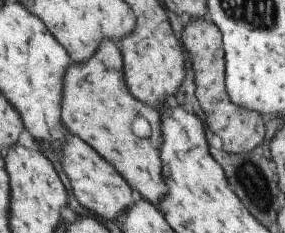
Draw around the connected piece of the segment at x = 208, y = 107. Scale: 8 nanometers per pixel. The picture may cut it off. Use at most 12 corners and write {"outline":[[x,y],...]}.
{"outline":[[192,18],[183,47],[196,97],[223,150],[255,150],[263,115],[234,104],[221,30]]}

